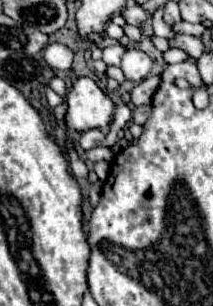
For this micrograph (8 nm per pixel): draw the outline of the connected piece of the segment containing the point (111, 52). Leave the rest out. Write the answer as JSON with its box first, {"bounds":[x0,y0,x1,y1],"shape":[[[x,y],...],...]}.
{"bounds":[102,44,124,66],"shape":[[[114,44],[114,46],[104,48],[104,58],[102,58],[102,60],[104,60],[108,66],[118,66],[122,54],[124,54],[124,48],[122,48],[120,44]]]}

